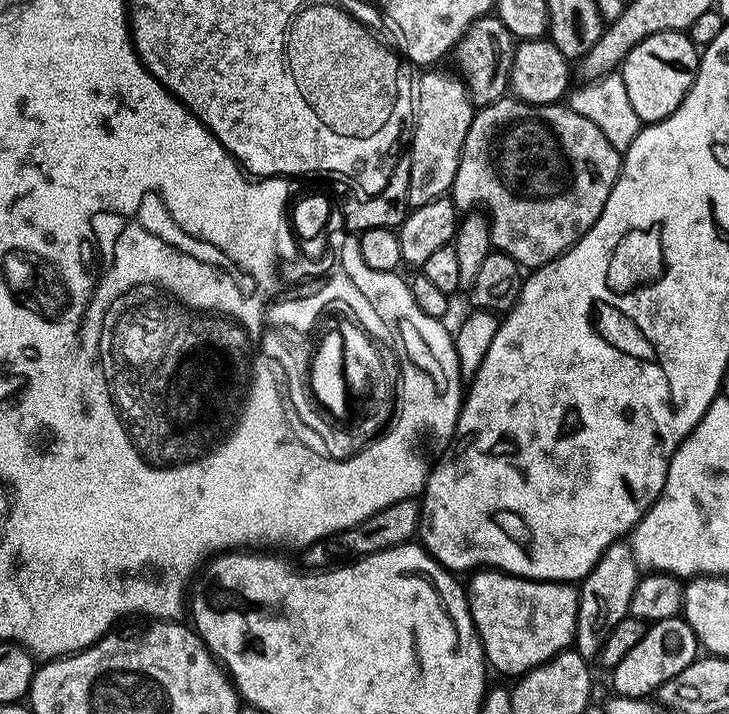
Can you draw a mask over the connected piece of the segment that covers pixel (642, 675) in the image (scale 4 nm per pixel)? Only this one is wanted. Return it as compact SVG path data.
M683 615L651 621L645 627L642 642L633 646L630 654L626 654L626 658L622 658L622 662L618 662L618 666L611 669L611 691L617 696L651 697L664 682L669 682L670 678L681 673L697 657L696 635L692 627L684 621Z

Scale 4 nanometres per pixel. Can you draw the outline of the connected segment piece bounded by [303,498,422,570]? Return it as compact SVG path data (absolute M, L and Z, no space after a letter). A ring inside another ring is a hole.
M416 498L399 500L378 510L378 514L370 514L370 518L358 522L352 528L336 532L330 538L317 540L315 544L307 545L303 549L303 567L308 570L327 570L337 562L355 562L364 559L365 556L385 552L387 548L409 543L419 533L421 523L421 501Z

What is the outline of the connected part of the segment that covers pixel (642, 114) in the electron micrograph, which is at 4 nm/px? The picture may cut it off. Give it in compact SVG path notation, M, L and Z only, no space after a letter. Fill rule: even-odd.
M659 32L646 37L629 50L618 71L626 82L626 94L640 121L645 125L657 124L678 110L696 81L700 57L698 48L696 52L691 38L684 32Z

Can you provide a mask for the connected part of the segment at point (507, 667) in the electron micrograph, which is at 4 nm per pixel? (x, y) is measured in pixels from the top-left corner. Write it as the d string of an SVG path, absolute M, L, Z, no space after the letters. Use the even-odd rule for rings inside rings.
M476 570L470 579L466 584L468 609L484 648L484 659L493 669L519 678L575 641L580 593L571 583L523 580L499 570Z

